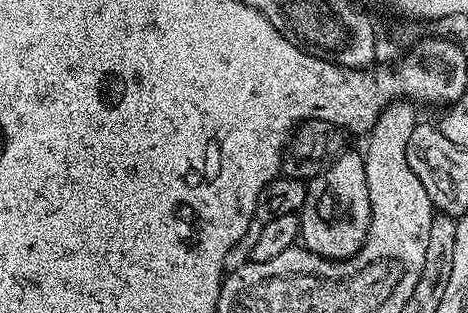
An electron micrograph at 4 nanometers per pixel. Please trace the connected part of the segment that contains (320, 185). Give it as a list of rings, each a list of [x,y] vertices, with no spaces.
[[[360,152],[345,153],[342,157],[334,156],[322,168],[321,173],[308,182],[305,203],[299,216],[301,219],[300,240],[304,248],[317,253],[321,257],[328,257],[330,261],[347,261],[363,247],[369,237],[371,223],[371,195],[369,194],[369,171],[364,156]]]

